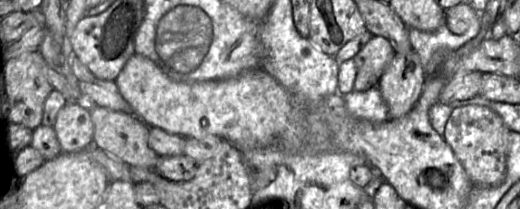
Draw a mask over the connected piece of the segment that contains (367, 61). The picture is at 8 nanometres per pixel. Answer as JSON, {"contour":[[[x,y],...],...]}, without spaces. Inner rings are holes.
{"contour":[[[373,35],[353,60],[358,70],[372,71],[381,77],[394,55],[395,51],[388,39]]]}

